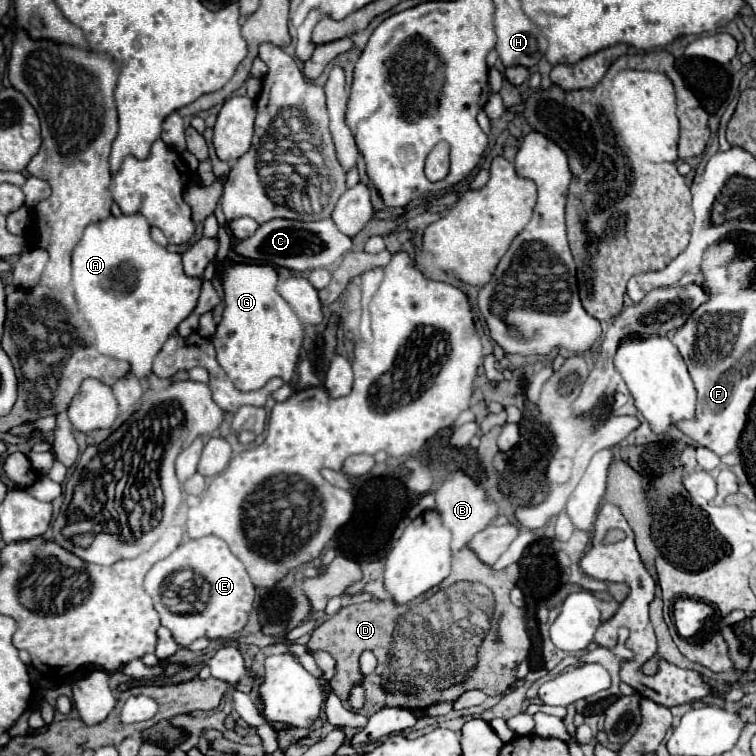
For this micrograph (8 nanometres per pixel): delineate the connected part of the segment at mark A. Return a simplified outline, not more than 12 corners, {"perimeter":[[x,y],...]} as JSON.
{"perimeter":[[136,215],[88,225],[76,303],[144,379],[200,279]]}

